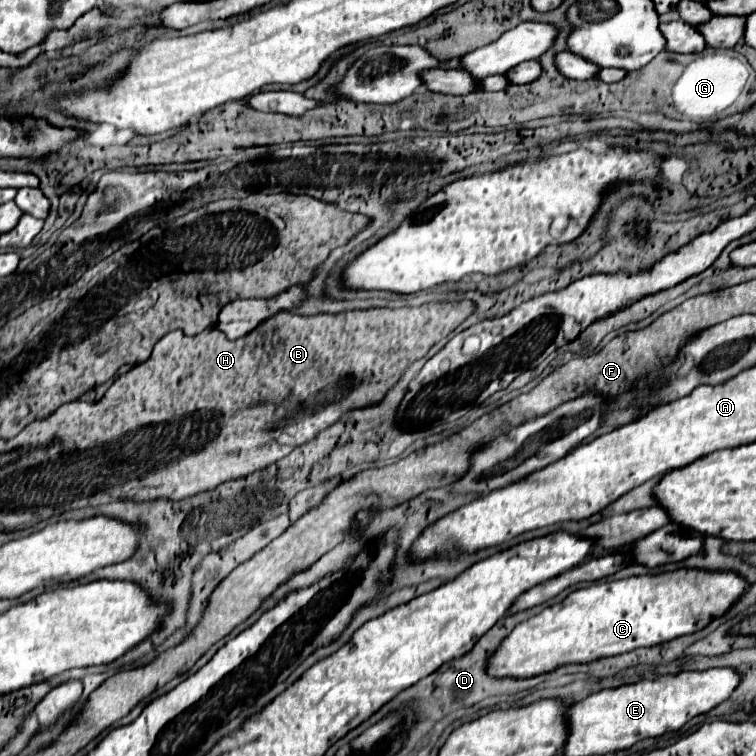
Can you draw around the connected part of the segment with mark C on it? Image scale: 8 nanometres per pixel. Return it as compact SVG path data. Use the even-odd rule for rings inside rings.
M700 568L592 584L570 592L560 604L518 624L490 658L488 672L492 676L536 676L568 662L590 662L642 646L656 646L702 630L712 618L724 616L748 588L748 580L732 570L710 572Z

